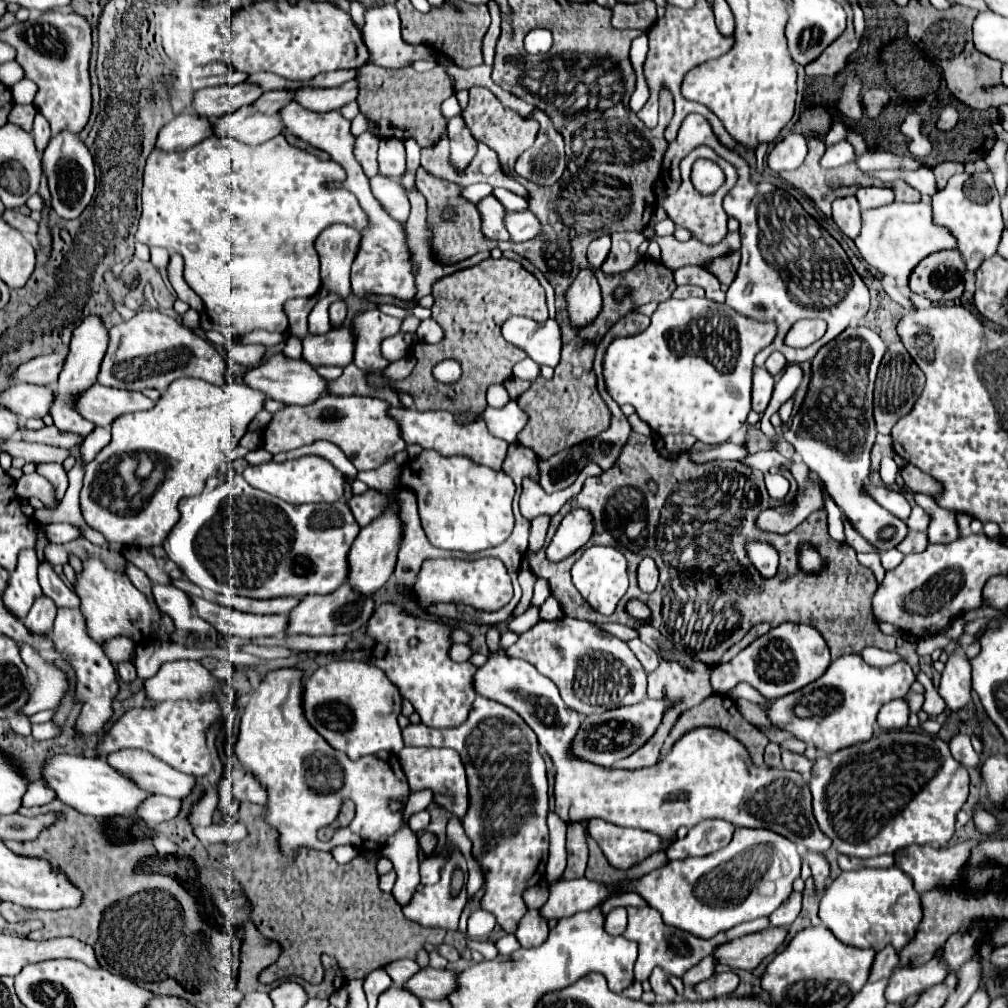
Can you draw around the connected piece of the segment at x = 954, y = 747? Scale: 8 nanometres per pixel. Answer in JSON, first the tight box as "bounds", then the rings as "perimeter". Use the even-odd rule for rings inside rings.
{"bounds":[950,733,980,769],"perimeter":[[[960,733],[960,735],[952,737],[952,741],[950,741],[950,751],[952,751],[954,759],[958,759],[958,763],[962,763],[964,767],[980,769],[980,757],[978,757],[978,753],[974,751],[968,735]]]}

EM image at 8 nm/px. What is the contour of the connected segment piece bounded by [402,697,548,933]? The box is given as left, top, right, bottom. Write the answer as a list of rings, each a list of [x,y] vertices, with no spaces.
[[[476,697],[468,721],[460,727],[432,729],[410,723],[402,737],[406,747],[450,747],[462,755],[470,787],[470,809],[462,823],[486,875],[482,909],[490,911],[506,933],[514,933],[528,911],[522,895],[534,885],[532,877],[548,855],[548,781],[534,731],[510,707]]]

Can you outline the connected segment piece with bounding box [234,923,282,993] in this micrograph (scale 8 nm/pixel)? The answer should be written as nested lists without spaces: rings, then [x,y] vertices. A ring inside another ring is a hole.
[[[246,923],[244,937],[242,937],[242,951],[240,959],[234,959],[234,967],[238,967],[238,991],[250,993],[250,991],[268,991],[268,985],[262,985],[258,981],[260,973],[276,963],[280,957],[280,945],[262,939],[260,931],[254,927],[254,923]]]

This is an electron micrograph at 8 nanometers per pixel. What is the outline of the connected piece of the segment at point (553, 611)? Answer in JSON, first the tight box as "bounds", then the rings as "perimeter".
{"bounds":[539,595,564,619],"perimeter":[[[552,595],[546,599],[546,603],[539,610],[540,619],[562,619],[564,617],[560,603]]]}

